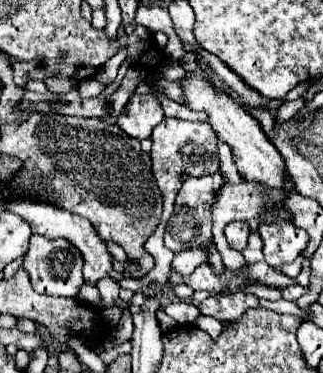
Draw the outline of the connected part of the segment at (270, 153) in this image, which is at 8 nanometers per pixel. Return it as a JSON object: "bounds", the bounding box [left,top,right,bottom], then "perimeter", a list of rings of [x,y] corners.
{"bounds":[182,71,286,189],"perimeter":[[[186,71],[186,79],[182,79],[184,91],[186,91],[186,107],[194,111],[206,111],[208,113],[208,123],[216,131],[216,135],[226,141],[232,149],[234,163],[238,167],[238,173],[244,181],[254,181],[266,187],[276,187],[282,189],[286,183],[286,165],[282,155],[276,151],[276,147],[270,143],[270,139],[264,135],[256,119],[246,113],[230,95],[222,93],[216,95],[212,85],[208,85],[200,75]]]}

